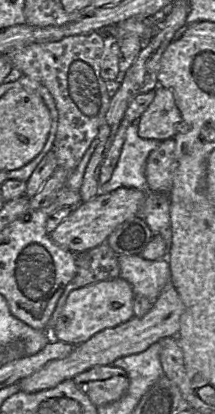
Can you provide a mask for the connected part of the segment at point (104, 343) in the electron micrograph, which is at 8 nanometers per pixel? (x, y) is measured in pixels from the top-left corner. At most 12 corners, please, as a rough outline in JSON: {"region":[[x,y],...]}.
{"region":[[170,282],[143,317],[75,346],[18,382],[51,389],[176,338],[184,304]]}

